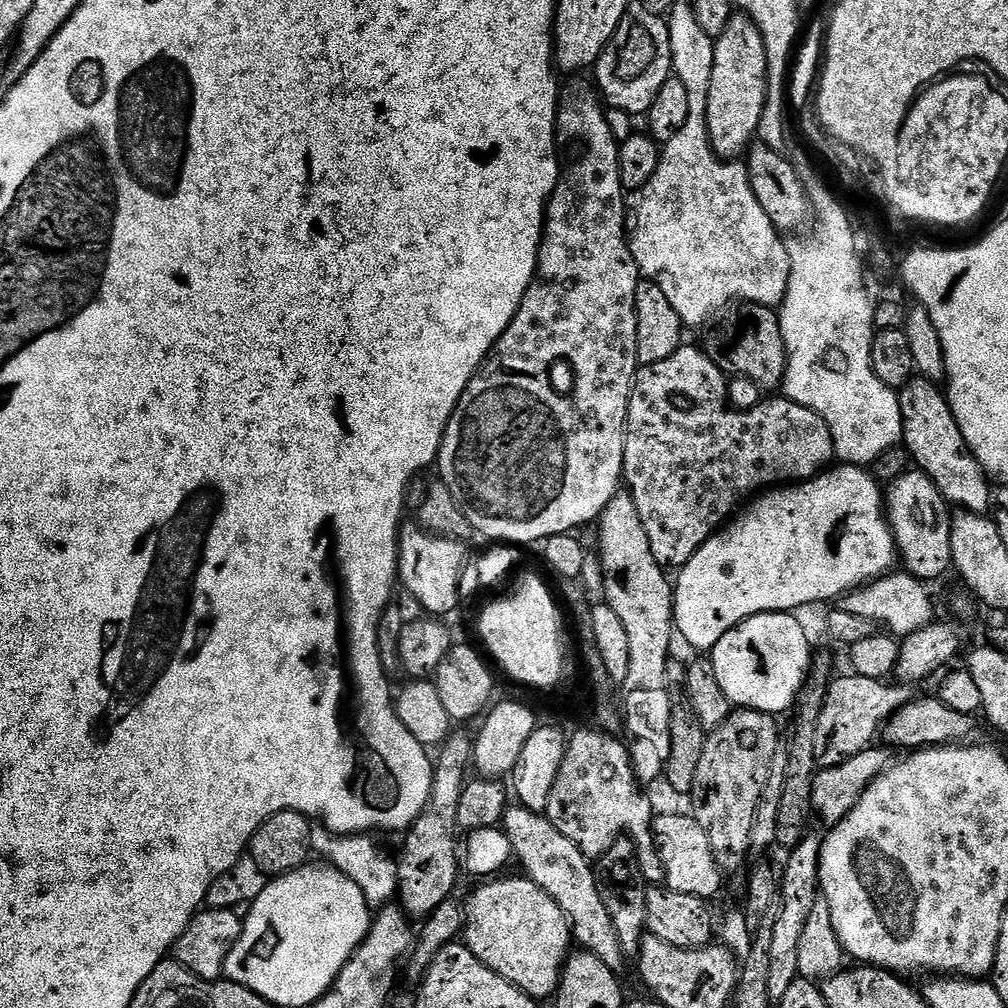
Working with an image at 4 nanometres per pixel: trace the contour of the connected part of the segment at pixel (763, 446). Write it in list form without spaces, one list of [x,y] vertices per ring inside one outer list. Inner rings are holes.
[[[681,346],[674,354],[670,354],[670,358],[662,358],[662,362],[645,364],[637,371],[636,378],[632,381],[632,397],[628,403],[628,425],[624,431],[624,474],[622,480],[627,491],[631,492],[634,498],[634,506],[638,506],[638,518],[642,518],[642,526],[646,526],[646,537],[649,538],[650,550],[653,551],[654,558],[663,569],[679,570],[683,568],[684,563],[711,538],[712,533],[717,531],[745,501],[755,497],[761,490],[767,489],[769,486],[787,486],[793,482],[810,480],[833,463],[832,435],[824,419],[814,410],[796,404],[793,400],[787,398],[772,399],[776,398],[761,399],[760,403],[754,405],[752,409],[733,410],[729,405],[726,374],[709,358],[703,347]]]

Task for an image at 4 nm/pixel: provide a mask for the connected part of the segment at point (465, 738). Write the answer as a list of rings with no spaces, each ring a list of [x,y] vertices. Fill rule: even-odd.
[[[453,731],[439,749],[432,769],[432,785],[430,798],[426,802],[424,812],[407,829],[403,837],[404,845],[400,848],[400,856],[395,857],[398,866],[398,904],[409,917],[427,918],[437,912],[453,895],[456,879],[462,872],[462,844],[456,841],[458,825],[458,802],[462,802],[462,790],[472,764],[474,736],[470,731]],[[465,775],[465,776],[464,776]],[[408,836],[408,837],[407,837]]]

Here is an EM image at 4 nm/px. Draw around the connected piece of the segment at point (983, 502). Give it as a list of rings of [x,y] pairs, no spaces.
[[[913,378],[899,389],[900,413],[904,427],[903,447],[911,463],[932,479],[934,486],[938,486],[949,505],[965,512],[987,513],[994,504],[993,485],[986,479],[980,463],[966,446],[962,430],[958,430],[958,422],[948,405],[947,395],[936,388],[939,387],[933,381]]]

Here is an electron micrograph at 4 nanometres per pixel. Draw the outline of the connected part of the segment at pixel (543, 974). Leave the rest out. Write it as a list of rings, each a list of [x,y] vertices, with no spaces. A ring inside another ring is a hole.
[[[520,874],[510,877],[509,880],[500,879],[489,879],[481,883],[484,884],[481,888],[473,890],[472,897],[468,900],[468,908],[466,904],[463,909],[463,943],[490,970],[518,986],[518,990],[522,990],[533,1000],[543,1002],[547,996],[548,999],[555,997],[560,976],[563,974],[564,961],[574,948],[572,929],[569,928],[568,919],[562,914],[558,902],[554,902],[554,898],[550,898],[550,894],[546,894],[546,890],[542,890],[532,880]]]

